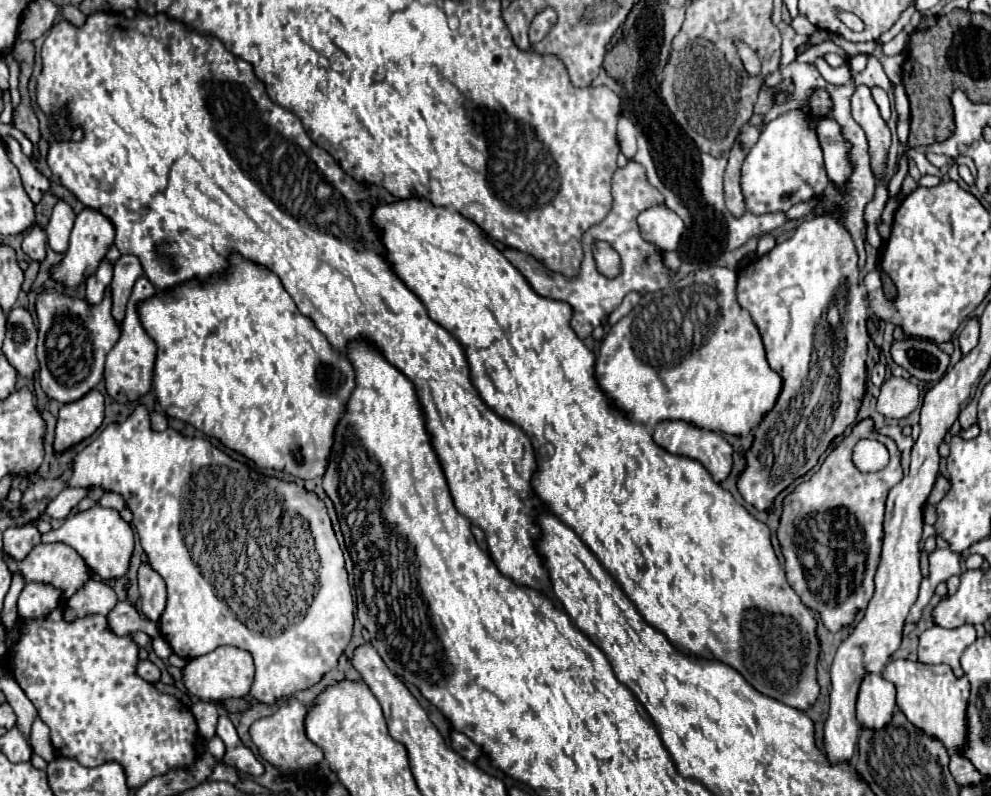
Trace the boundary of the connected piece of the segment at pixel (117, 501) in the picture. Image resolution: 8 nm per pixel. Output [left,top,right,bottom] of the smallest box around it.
[99,491,125,511]

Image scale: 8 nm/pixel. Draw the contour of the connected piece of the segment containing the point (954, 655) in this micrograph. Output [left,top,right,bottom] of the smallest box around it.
[919,625,975,677]

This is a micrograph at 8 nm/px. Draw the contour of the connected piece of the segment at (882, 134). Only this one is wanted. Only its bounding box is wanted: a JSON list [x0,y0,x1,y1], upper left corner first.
[851,85,891,199]

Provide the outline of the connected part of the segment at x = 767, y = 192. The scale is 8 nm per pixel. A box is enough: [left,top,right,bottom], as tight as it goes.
[741,89,831,215]

